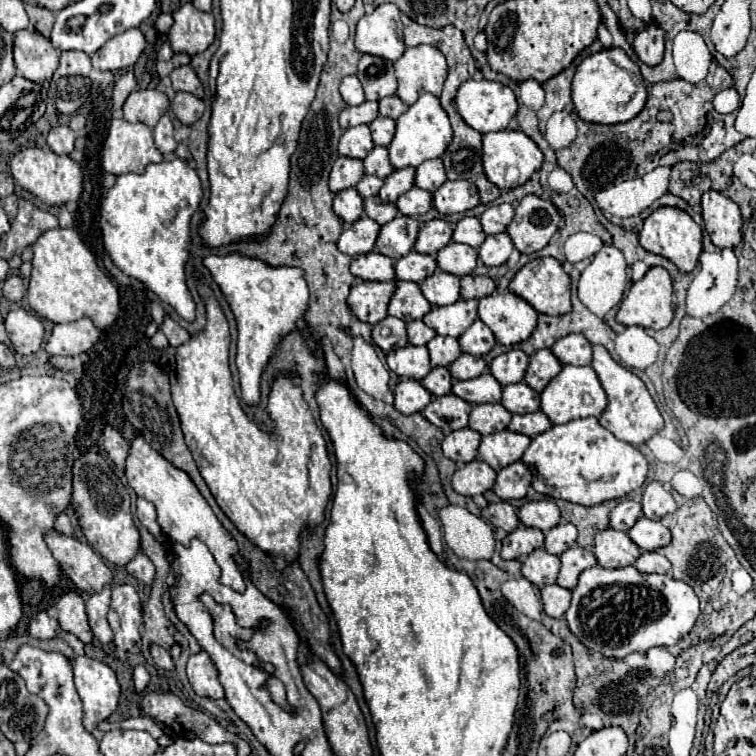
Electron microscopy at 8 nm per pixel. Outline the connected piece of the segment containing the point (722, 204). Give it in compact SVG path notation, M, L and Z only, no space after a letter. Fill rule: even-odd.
M719 191L703 193L703 223L713 245L725 249L735 247L741 241L741 213L735 201L721 195Z

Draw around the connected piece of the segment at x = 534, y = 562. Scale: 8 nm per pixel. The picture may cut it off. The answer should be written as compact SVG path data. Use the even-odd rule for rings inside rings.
M535 549L523 559L521 573L525 579L529 579L535 587L541 589L545 585L555 583L559 567L561 567L561 561L557 555L551 555L545 549Z

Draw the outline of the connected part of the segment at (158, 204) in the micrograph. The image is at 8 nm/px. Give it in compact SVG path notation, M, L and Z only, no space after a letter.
M173 159L147 165L143 175L119 175L101 203L99 227L111 261L169 303L185 321L195 321L195 301L187 289L185 265L191 257L189 225L201 199L203 187L197 171L183 159Z

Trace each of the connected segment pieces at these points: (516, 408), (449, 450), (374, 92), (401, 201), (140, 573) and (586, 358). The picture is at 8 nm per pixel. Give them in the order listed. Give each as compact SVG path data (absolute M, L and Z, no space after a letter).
M521 381L521 383L513 383L513 385L503 387L501 405L511 413L523 415L523 413L537 411L541 401L539 401L539 393Z
M465 427L465 429L457 429L457 431L449 433L443 439L441 447L443 447L445 457L449 457L451 461L469 463L469 461L473 461L477 457L479 441L481 441L481 435L475 429Z
M363 55L359 61L357 77L365 89L369 101L379 101L383 97L395 95L397 79L393 73L393 63L375 55Z
M411 187L407 193L403 193L397 199L397 209L409 217L417 217L417 215L427 213L431 209L431 205L433 205L433 193L423 191L419 187Z
M137 553L137 557L127 565L129 575L133 575L137 581L145 583L145 585L153 585L155 581L155 567L151 563L151 559L145 553Z
M567 335L559 339L551 351L563 365L591 365L591 343L583 335Z

